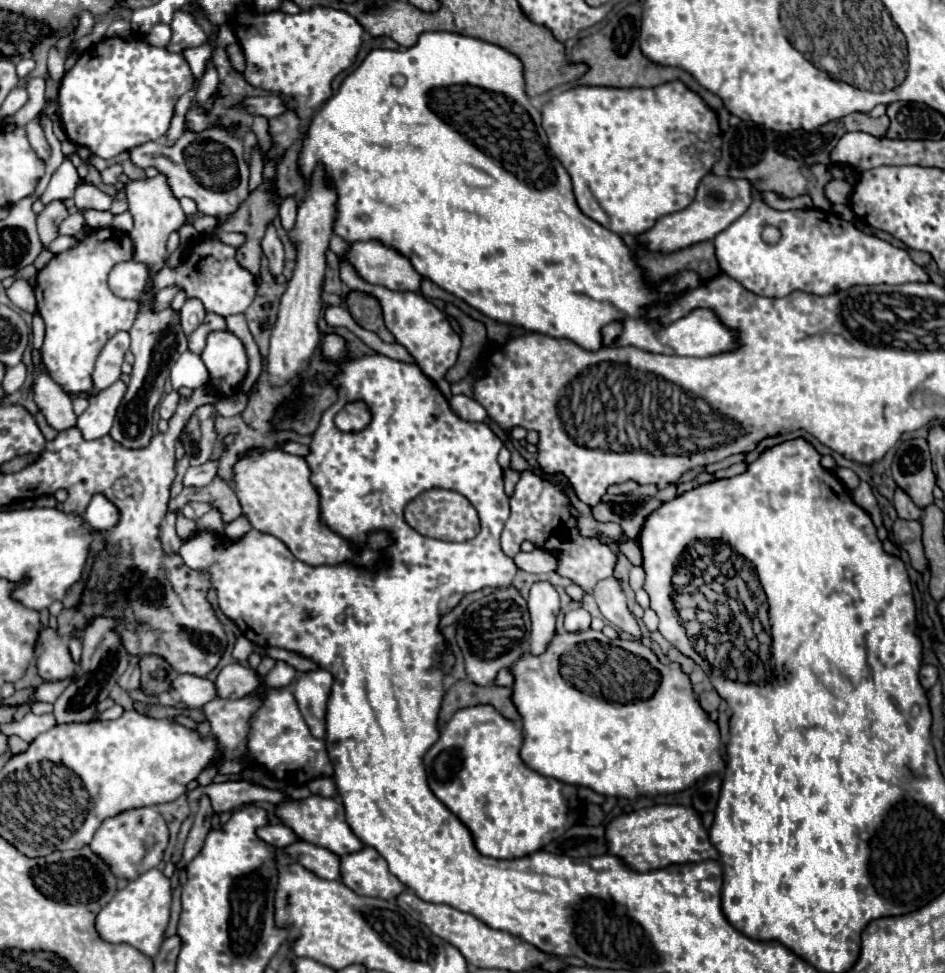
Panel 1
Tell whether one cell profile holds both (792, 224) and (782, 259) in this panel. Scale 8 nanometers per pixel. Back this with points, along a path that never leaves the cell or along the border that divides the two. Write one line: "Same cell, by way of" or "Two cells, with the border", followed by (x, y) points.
Same cell, by way of (783, 256)

